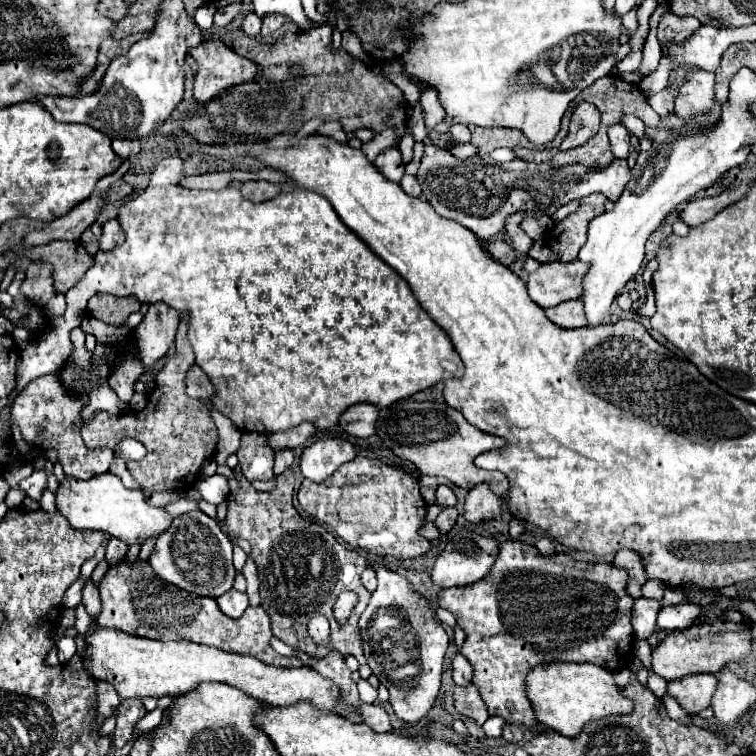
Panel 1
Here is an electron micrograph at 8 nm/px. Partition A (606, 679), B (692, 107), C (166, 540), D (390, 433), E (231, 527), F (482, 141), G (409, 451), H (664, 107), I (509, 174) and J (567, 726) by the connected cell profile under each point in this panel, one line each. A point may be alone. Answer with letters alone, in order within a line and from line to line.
A J
B
C
D G
E
F
H
I

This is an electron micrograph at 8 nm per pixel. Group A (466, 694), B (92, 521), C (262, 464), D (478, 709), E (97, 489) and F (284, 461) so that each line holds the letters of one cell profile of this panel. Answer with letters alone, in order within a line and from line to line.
A D
B E
C
F

